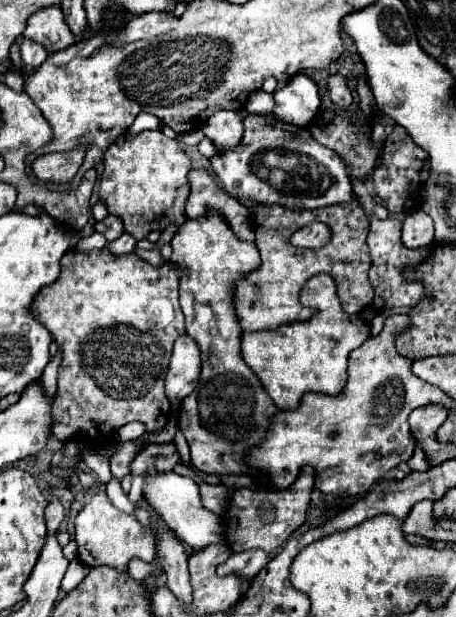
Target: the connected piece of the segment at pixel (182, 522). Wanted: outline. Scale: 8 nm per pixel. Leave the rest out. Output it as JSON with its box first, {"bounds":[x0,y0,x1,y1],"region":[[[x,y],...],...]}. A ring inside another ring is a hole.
{"bounds":[143,472,225,550],"region":[[[175,472],[159,474],[159,476],[147,476],[145,486],[143,486],[143,496],[161,514],[165,524],[175,530],[177,538],[181,538],[189,548],[203,550],[211,544],[225,542],[225,534],[223,534],[225,526],[221,522],[221,516],[213,514],[211,510],[207,510],[203,506],[201,494],[199,494],[199,484],[193,478],[179,476]]]}

